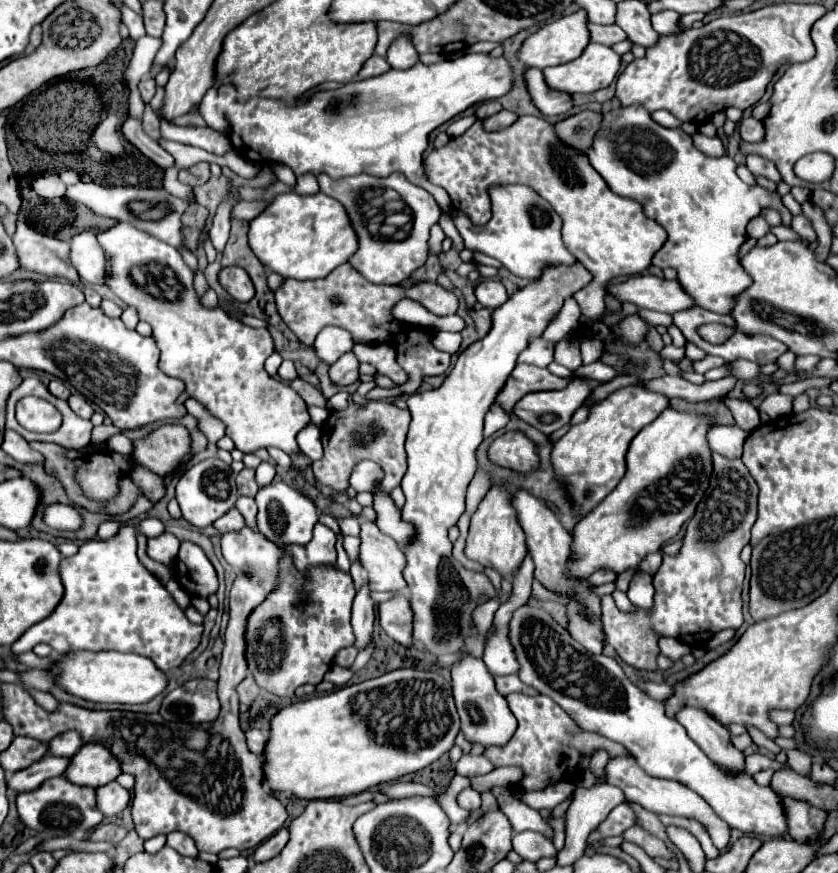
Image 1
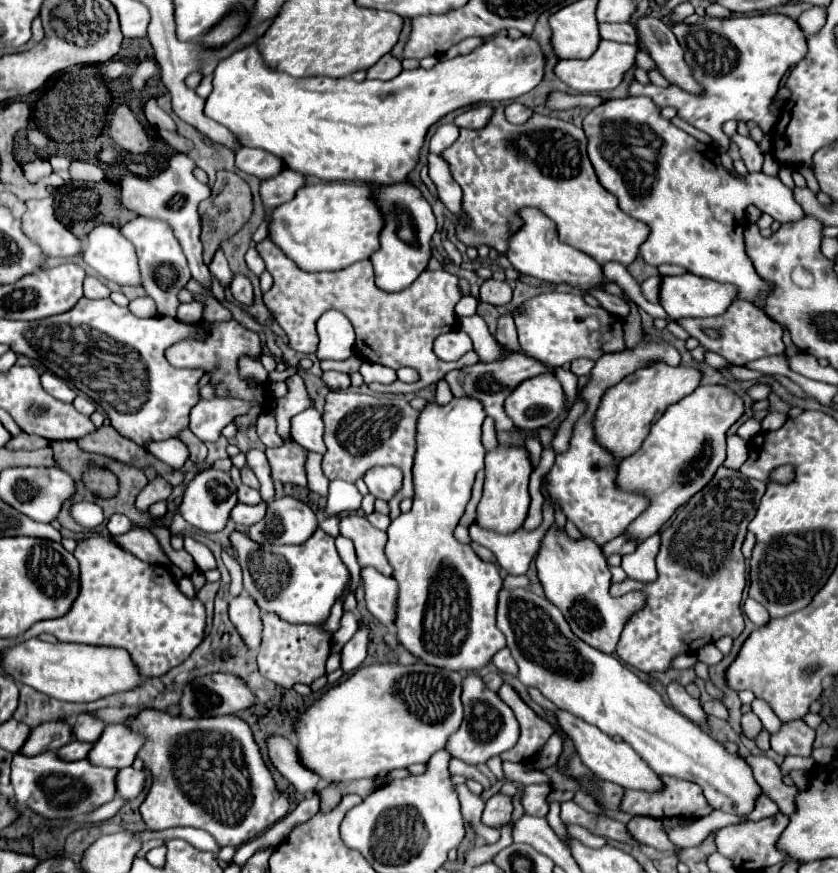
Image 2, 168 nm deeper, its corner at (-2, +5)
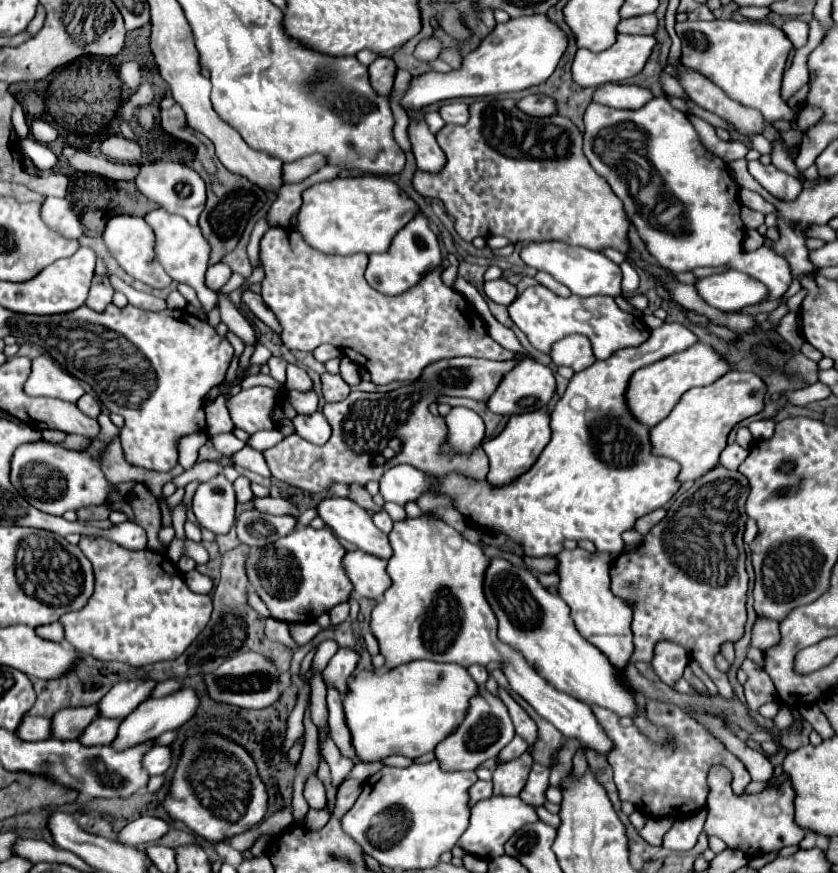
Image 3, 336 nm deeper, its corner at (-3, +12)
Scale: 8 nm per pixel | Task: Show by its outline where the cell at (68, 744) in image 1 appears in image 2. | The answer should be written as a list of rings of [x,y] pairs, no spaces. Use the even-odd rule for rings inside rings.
[[[82,713],[72,721],[72,739],[78,741],[94,743],[102,731],[104,731],[104,723],[88,713]]]

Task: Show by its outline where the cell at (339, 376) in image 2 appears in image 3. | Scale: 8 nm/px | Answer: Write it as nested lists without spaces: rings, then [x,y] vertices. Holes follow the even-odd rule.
[[[325,372],[325,374],[321,376],[321,382],[323,382],[323,396],[325,396],[327,402],[341,402],[341,400],[345,400],[345,398],[349,396],[349,392],[351,392],[351,388],[343,382],[343,378],[341,378],[339,374],[333,376],[333,374]]]

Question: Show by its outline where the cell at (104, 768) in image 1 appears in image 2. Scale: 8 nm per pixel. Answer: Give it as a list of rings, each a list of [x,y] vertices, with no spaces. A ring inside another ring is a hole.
[[[124,723],[106,725],[100,739],[92,743],[88,753],[88,761],[98,767],[114,767],[124,769],[130,767],[136,759],[136,751],[140,749],[140,735],[126,727]]]

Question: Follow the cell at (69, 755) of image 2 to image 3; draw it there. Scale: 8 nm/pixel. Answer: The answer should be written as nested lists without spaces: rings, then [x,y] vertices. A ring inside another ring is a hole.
[[[97,716],[97,720],[93,720],[93,724],[89,724],[89,728],[83,732],[83,736],[79,738],[81,744],[111,744],[117,738],[117,730],[119,730],[121,720],[119,718],[105,718],[105,716]]]

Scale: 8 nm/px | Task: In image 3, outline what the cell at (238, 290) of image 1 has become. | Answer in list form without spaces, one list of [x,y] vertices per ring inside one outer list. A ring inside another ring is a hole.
[[[245,290],[243,292],[243,302],[249,306],[249,310],[263,322],[263,324],[267,324],[273,332],[281,332],[281,326],[279,326],[279,322],[277,322],[277,318],[273,316],[273,312],[267,308],[267,304],[263,302],[263,298],[259,296],[259,294],[253,294],[251,290]]]

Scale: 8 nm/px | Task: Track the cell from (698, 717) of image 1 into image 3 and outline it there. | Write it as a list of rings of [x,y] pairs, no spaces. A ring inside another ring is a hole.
[[[659,640],[655,644],[651,666],[653,666],[655,674],[665,684],[673,686],[673,682],[681,678],[681,674],[683,674],[683,670],[685,670],[687,664],[689,664],[687,652],[679,644],[673,644],[669,640]]]

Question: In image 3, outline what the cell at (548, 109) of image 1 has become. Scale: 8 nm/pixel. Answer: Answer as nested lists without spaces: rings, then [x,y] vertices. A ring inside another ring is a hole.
[[[605,84],[599,86],[593,94],[593,100],[611,108],[629,108],[639,110],[649,100],[653,100],[653,94],[647,88],[641,86],[629,86],[629,84]]]

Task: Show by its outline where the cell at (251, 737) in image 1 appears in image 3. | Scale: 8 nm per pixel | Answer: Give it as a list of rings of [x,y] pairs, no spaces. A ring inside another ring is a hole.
[[[309,776],[307,784],[305,784],[305,800],[313,810],[325,808],[325,788],[317,776]]]

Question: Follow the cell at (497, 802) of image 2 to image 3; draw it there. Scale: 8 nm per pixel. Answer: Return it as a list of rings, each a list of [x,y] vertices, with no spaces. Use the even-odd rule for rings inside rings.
[[[529,752],[499,764],[493,770],[493,794],[497,796],[519,796],[519,792],[523,790],[527,776],[531,772],[533,766],[533,758]]]

